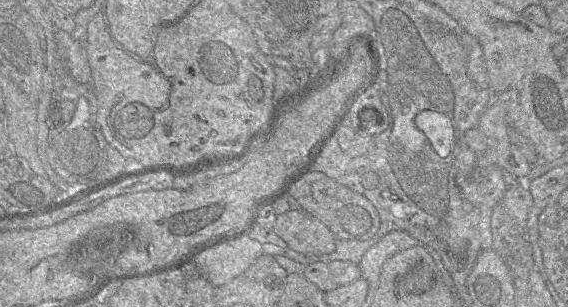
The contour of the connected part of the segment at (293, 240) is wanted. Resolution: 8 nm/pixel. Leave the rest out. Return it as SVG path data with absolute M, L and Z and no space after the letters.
M290 210L278 215L273 231L286 242L288 248L312 259L327 257L336 248L336 238L330 229L303 210Z

